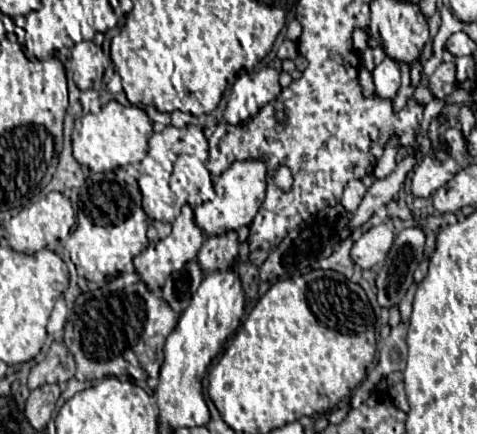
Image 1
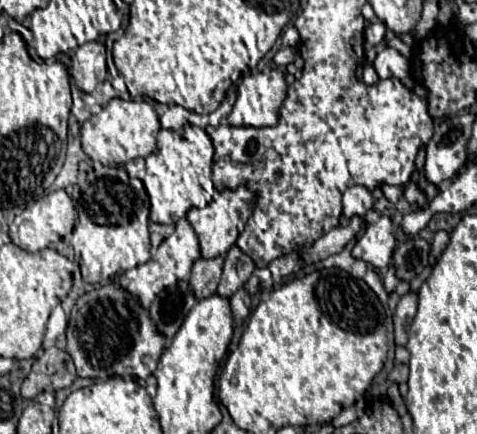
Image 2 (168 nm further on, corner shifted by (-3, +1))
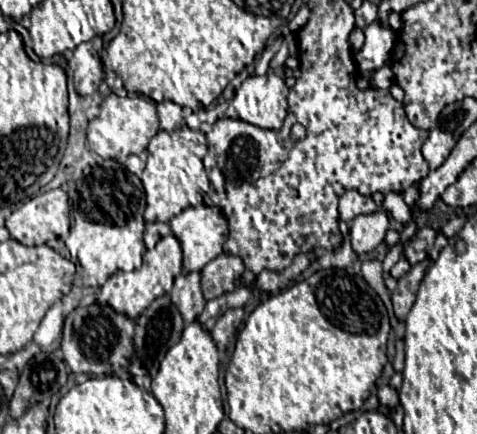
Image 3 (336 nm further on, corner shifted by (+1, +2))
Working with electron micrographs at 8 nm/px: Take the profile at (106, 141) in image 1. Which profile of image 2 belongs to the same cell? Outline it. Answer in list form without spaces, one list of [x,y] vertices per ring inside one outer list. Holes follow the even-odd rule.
[[[112,98],[100,114],[88,118],[82,124],[82,148],[92,160],[100,160],[104,166],[108,164],[126,164],[138,156],[146,158],[156,148],[156,134],[160,130],[156,110],[140,100],[126,102],[120,98]]]

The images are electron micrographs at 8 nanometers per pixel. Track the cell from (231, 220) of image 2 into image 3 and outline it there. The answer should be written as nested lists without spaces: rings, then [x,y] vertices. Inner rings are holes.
[[[200,205],[200,207],[186,207],[180,215],[176,215],[170,221],[170,229],[172,235],[178,237],[180,245],[182,245],[182,253],[184,253],[184,261],[182,267],[184,271],[200,271],[204,269],[212,259],[216,259],[218,255],[222,255],[222,245],[228,239],[228,219],[224,217],[220,207],[208,207],[208,205]]]

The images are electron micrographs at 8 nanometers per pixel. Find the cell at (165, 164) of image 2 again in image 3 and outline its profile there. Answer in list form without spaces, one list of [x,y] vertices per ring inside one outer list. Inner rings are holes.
[[[187,126],[178,131],[158,131],[158,135],[148,145],[148,161],[142,173],[142,185],[146,191],[146,221],[164,221],[168,223],[188,205],[203,203],[204,193],[210,188],[207,172],[202,167],[202,157],[206,155],[208,147],[206,137],[200,131]]]

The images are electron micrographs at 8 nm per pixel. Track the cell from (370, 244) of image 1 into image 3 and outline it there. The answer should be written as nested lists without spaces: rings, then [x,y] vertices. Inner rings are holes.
[[[376,211],[372,215],[358,215],[350,227],[350,243],[354,253],[372,253],[386,237],[390,229],[390,219],[386,211]]]

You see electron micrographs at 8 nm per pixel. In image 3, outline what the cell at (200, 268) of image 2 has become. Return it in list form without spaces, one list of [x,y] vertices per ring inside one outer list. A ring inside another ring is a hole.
[[[198,271],[182,273],[182,275],[178,275],[174,279],[172,301],[178,307],[178,311],[182,313],[182,317],[184,317],[186,323],[190,323],[198,315],[202,315],[202,311],[206,307],[206,299],[202,295],[200,273]]]

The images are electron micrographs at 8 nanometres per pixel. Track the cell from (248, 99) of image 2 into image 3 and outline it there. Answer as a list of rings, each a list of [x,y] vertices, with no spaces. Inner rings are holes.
[[[274,73],[264,77],[250,75],[236,91],[226,115],[262,129],[280,129],[288,109],[286,97],[288,87],[282,77]]]

